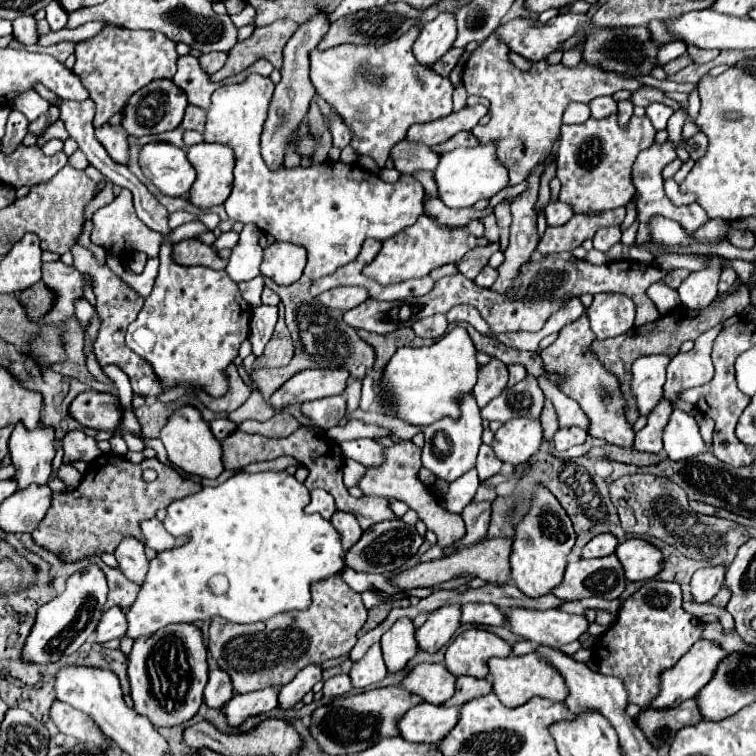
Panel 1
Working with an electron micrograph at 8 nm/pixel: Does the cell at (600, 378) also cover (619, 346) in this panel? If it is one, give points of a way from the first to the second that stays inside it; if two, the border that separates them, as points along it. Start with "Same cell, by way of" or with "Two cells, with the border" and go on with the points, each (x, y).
Two cells, with the border (596, 339), (592, 343), (592, 351), (595, 351), (596, 357), (603, 361), (607, 370), (615, 374), (616, 379), (620, 380), (620, 387), (624, 393)

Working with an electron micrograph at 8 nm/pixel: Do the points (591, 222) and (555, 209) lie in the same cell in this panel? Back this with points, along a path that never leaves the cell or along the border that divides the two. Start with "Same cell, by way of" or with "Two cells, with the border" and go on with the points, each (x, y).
Two cells, with the border (548, 227), (562, 226), (563, 224), (566, 224), (574, 215)

